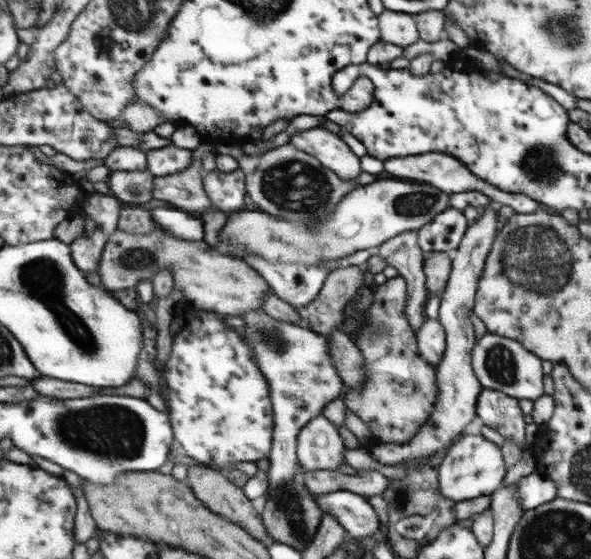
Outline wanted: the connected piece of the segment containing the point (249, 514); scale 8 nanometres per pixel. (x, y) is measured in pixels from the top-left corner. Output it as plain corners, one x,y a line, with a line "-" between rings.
187,465
188,466
188,483
195,492
195,496
200,498
201,503
204,503
207,508
214,511
221,518
229,520
235,525
241,526
241,529
246,530
257,538
260,542
270,537
270,533
262,523
262,517
259,517
251,500
244,494
242,488
237,487
232,481
229,481
224,473
219,470
211,469
205,465

